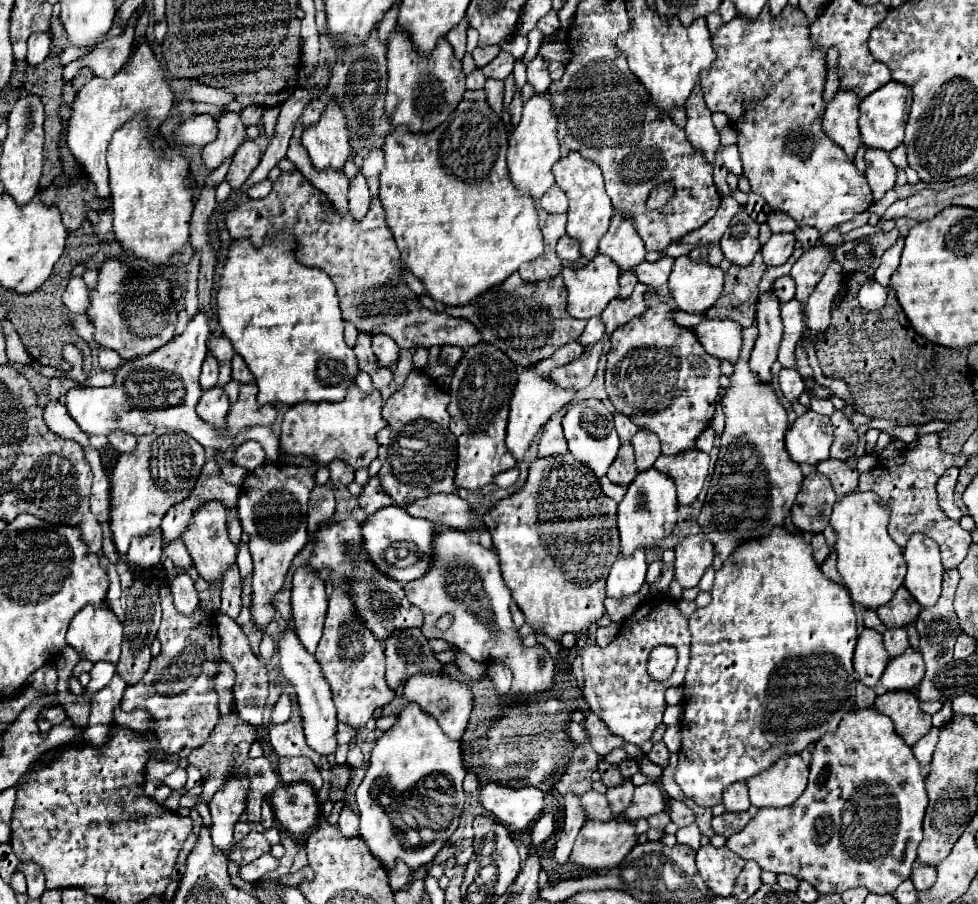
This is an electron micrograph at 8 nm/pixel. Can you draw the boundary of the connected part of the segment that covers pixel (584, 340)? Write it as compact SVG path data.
M592 317L588 319L588 325L584 329L584 333L580 335L578 343L582 347L592 347L594 343L598 343L604 337L604 323L600 321L600 317Z

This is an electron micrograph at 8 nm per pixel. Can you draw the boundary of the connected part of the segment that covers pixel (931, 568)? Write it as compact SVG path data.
M914 533L904 547L904 559L908 563L904 587L922 607L934 605L940 597L944 573L936 541L924 533Z

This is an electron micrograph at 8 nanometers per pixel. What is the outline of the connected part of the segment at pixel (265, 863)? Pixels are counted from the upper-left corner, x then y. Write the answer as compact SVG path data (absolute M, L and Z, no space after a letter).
M264 853L260 859L256 859L256 861L248 863L246 867L242 867L242 869L240 869L240 877L242 877L244 881L254 883L254 881L256 881L256 879L260 879L262 875L266 875L266 873L274 871L274 869L278 867L278 863L280 863L280 861L278 861L272 853Z

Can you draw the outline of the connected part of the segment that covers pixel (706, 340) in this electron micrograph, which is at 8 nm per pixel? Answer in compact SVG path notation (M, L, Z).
M706 319L698 327L692 329L702 347L718 359L726 359L736 365L742 347L742 327L730 319Z

